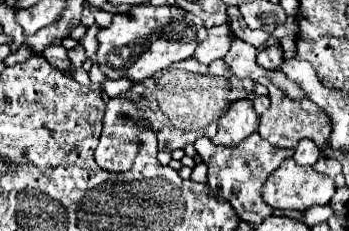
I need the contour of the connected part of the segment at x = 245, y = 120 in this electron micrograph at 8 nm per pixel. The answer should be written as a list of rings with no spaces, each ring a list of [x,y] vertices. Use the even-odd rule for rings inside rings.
[[[239,99],[219,119],[217,135],[211,141],[215,145],[235,147],[251,133],[257,133],[257,123],[259,123],[259,115],[253,109],[253,101],[251,99]]]

